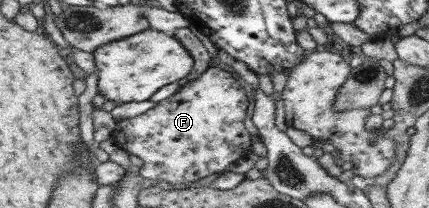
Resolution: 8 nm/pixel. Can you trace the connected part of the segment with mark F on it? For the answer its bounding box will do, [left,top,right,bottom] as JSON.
[112,67,254,187]

